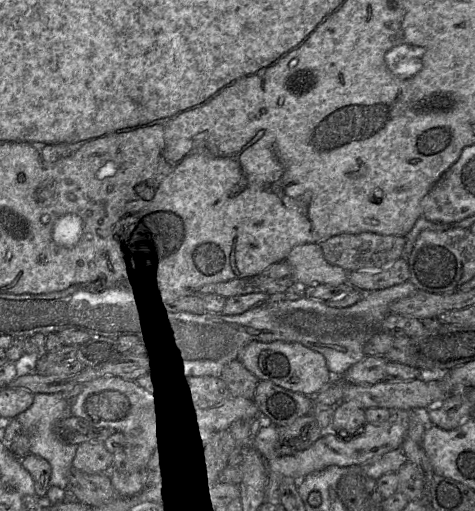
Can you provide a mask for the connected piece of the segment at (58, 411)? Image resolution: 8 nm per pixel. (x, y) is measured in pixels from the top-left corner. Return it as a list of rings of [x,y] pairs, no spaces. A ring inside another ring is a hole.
[[[61,393],[34,394],[32,405],[20,413],[16,419],[23,427],[23,432],[30,436],[29,453],[42,457],[51,466],[50,485],[63,490],[67,488],[72,471],[72,461],[78,445],[69,445],[62,442],[56,434],[56,425],[70,416],[70,404],[61,396]]]

